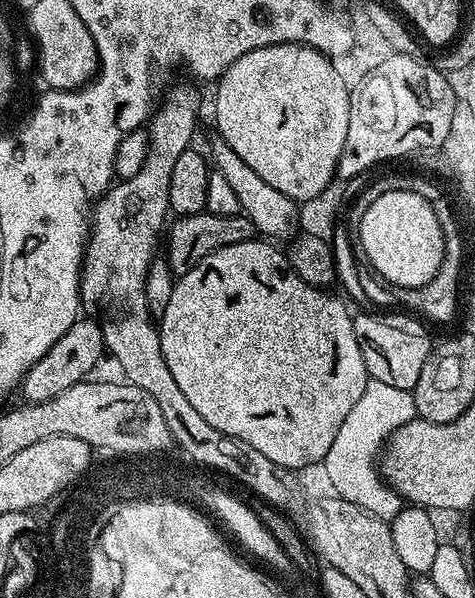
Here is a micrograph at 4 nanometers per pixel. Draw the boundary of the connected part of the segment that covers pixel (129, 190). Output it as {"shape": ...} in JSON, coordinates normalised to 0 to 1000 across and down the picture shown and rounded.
{"shape":[[[375,140],[349,161],[349,169],[331,176],[328,186],[312,202],[316,222],[316,242],[312,244],[312,264],[303,278],[286,291],[251,299],[219,328],[206,329],[194,348],[194,366],[189,370],[189,393],[181,403],[181,425],[173,431],[173,458],[168,463],[168,498],[171,513],[181,515],[192,530],[204,532],[215,543],[215,572],[225,590],[240,594],[248,615],[259,622],[263,640],[295,645],[337,679],[337,692],[345,692],[345,706],[366,741],[400,769],[411,776],[425,776],[434,786],[448,786],[453,791],[465,784],[486,789],[486,798],[505,799],[526,816],[541,834],[575,843],[587,853],[608,851],[608,843],[619,836],[623,821],[623,796],[617,788],[596,786],[583,776],[575,776],[547,753],[522,746],[522,739],[499,736],[486,729],[469,729],[455,712],[438,712],[421,691],[408,684],[404,672],[387,666],[379,645],[371,645],[371,632],[362,632],[362,619],[354,619],[354,605],[345,605],[345,585],[337,579],[337,559],[333,542],[320,533],[320,523],[307,510],[303,492],[303,472],[316,450],[316,441],[328,433],[324,413],[335,413],[337,396],[345,388],[345,376],[352,373],[349,361],[358,355],[354,338],[354,304],[362,304],[362,278],[371,278],[379,258],[402,246],[408,227],[408,212],[417,207],[417,194],[408,189],[408,172],[417,167],[417,154],[406,147],[411,142]]]}

